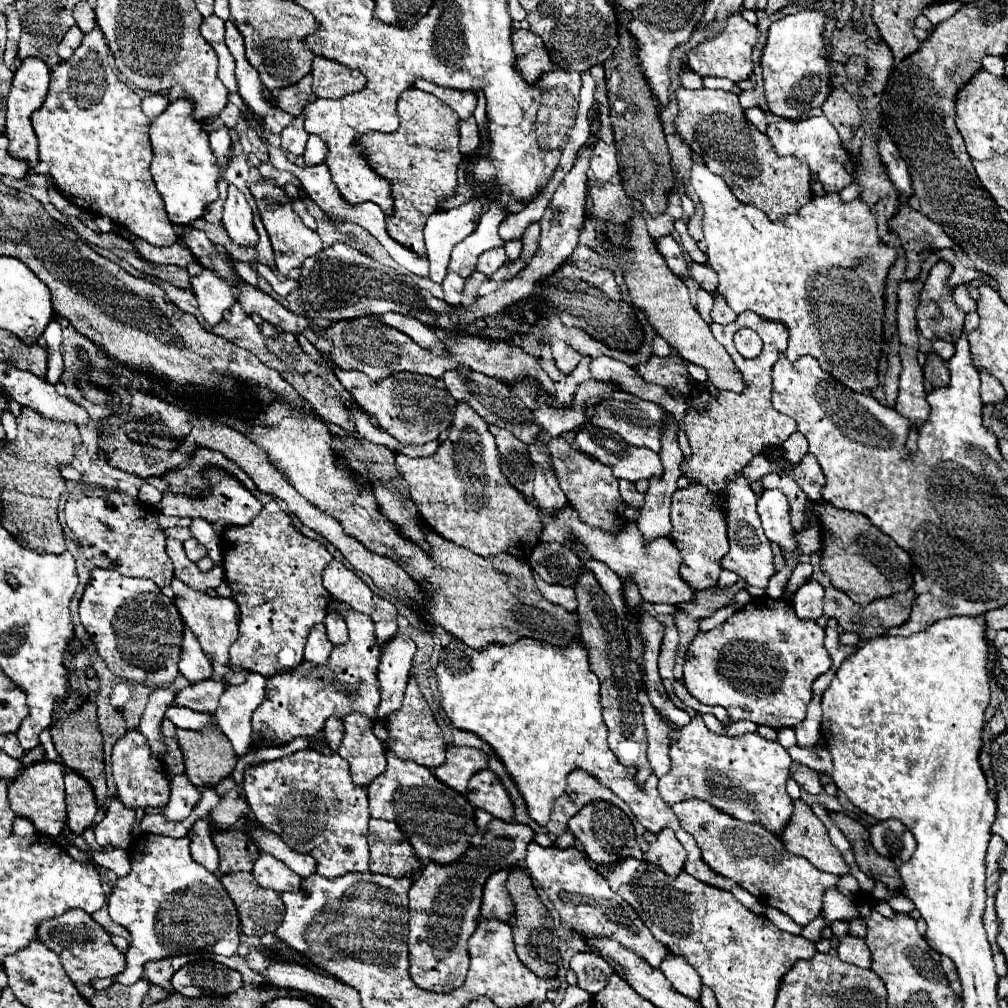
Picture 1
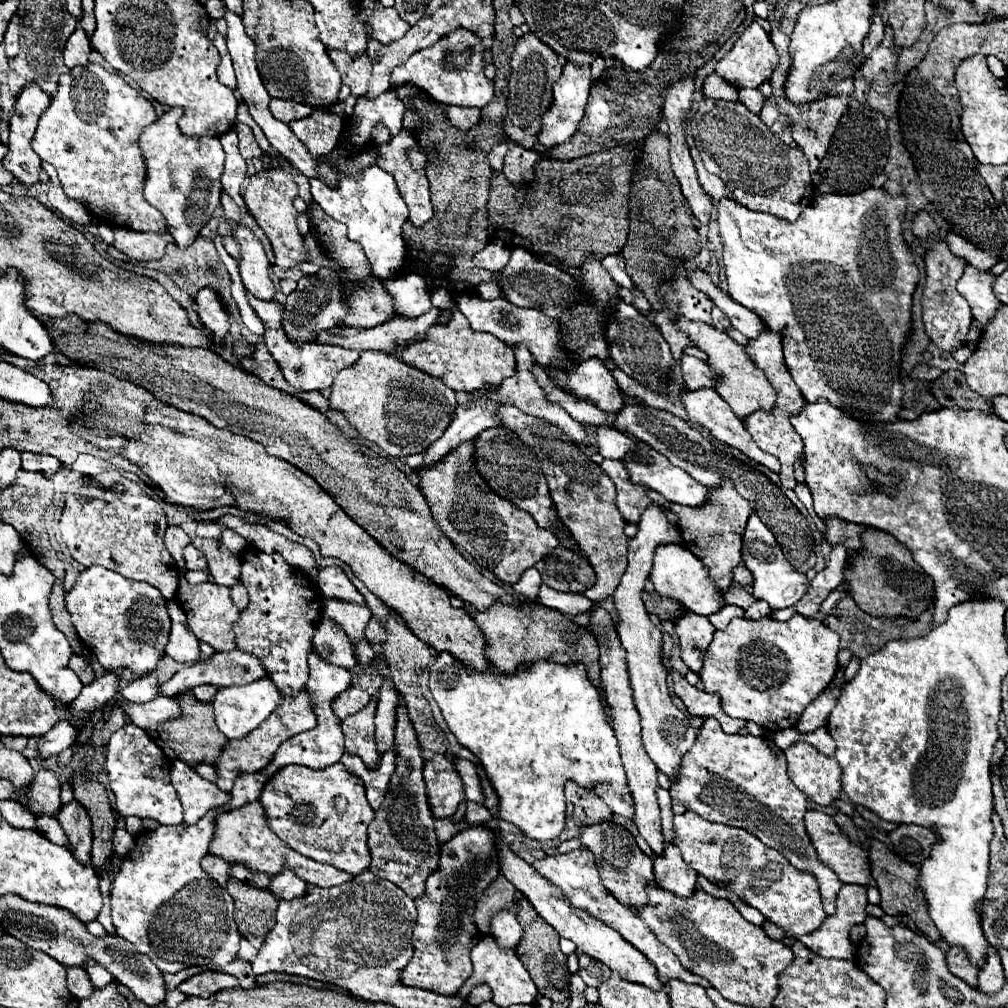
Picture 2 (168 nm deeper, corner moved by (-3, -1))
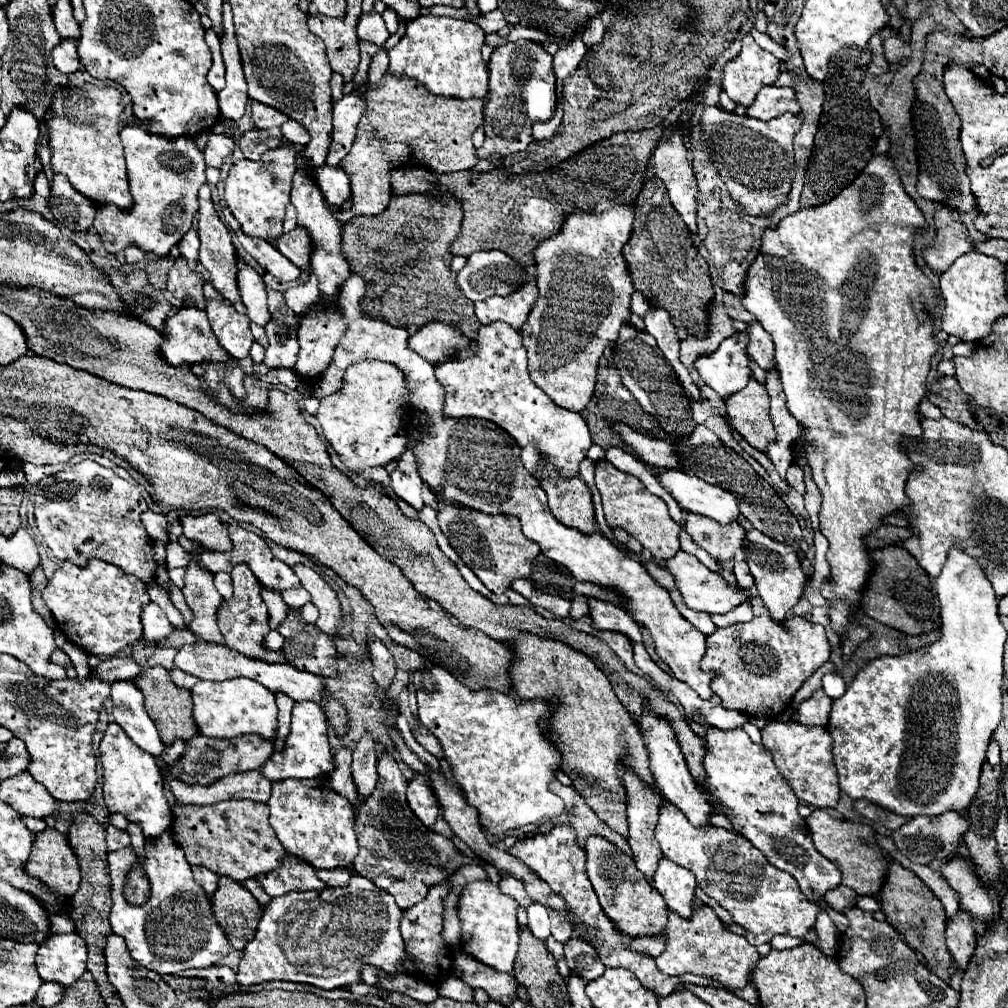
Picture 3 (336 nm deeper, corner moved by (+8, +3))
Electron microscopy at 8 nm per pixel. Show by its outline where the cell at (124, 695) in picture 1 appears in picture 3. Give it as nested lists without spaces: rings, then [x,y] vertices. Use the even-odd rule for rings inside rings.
[[[114,682],[112,684],[112,716],[116,724],[130,736],[134,744],[138,744],[144,752],[158,758],[164,750],[164,744],[158,736],[158,730],[150,716],[146,714],[142,692],[130,682]]]

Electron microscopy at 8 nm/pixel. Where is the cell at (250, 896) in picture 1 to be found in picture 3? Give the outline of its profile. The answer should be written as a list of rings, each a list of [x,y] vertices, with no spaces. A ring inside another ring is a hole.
[[[222,876],[218,880],[218,890],[212,896],[212,910],[214,910],[214,918],[216,918],[218,926],[224,930],[226,938],[230,940],[230,944],[236,950],[242,950],[252,940],[258,920],[262,916],[262,908],[256,904],[256,898],[244,886],[240,886],[234,880],[228,880],[226,876]]]

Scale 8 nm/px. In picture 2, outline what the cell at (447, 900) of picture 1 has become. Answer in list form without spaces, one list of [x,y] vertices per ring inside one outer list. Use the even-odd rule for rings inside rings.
[[[471,826],[441,844],[439,868],[429,874],[425,892],[415,900],[419,916],[411,940],[413,958],[401,972],[403,984],[451,996],[471,976],[473,964],[469,952],[479,940],[479,932],[473,922],[475,902],[487,884],[501,874],[497,836],[499,834],[493,828]]]

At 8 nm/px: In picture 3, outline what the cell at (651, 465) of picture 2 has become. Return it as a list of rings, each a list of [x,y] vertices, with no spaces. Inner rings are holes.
[[[662,470],[656,474],[656,478],[660,484],[664,484],[670,496],[678,500],[680,508],[688,512],[712,518],[718,524],[732,524],[740,522],[742,518],[738,498],[716,484],[708,484],[678,470]]]

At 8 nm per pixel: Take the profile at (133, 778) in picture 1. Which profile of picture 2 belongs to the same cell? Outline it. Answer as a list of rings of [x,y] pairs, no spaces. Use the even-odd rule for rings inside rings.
[[[127,724],[117,730],[107,746],[107,764],[109,784],[117,798],[117,812],[121,816],[137,816],[137,818],[153,818],[159,824],[181,824],[183,810],[179,796],[171,784],[169,768],[171,760],[163,754],[163,750],[155,744],[155,740],[135,724]]]

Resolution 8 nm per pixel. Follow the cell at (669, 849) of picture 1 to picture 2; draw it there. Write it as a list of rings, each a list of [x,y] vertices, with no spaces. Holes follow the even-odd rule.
[[[671,842],[665,844],[661,856],[655,856],[653,870],[655,882],[659,882],[659,886],[665,890],[675,892],[677,896],[691,896],[691,892],[695,890],[697,872],[681,860],[679,848]]]

